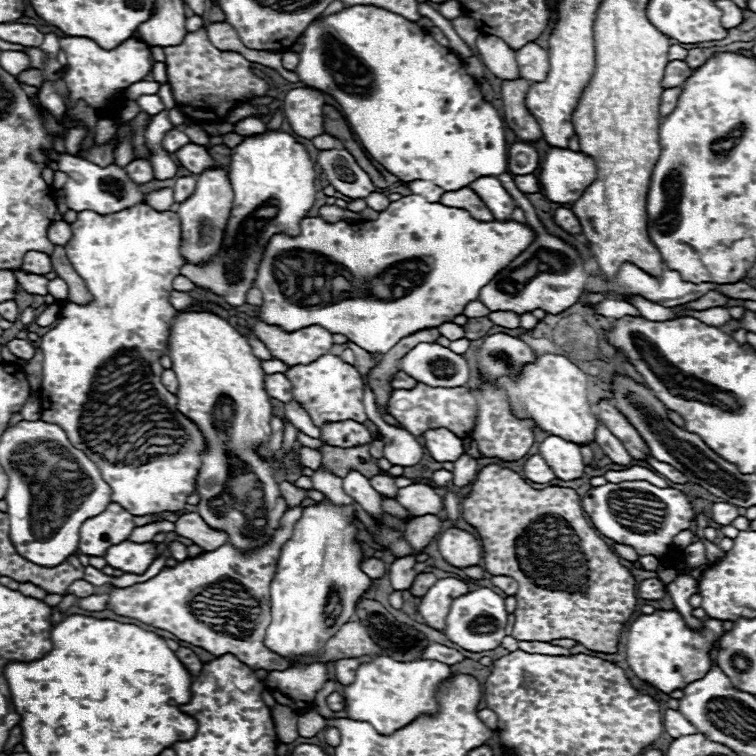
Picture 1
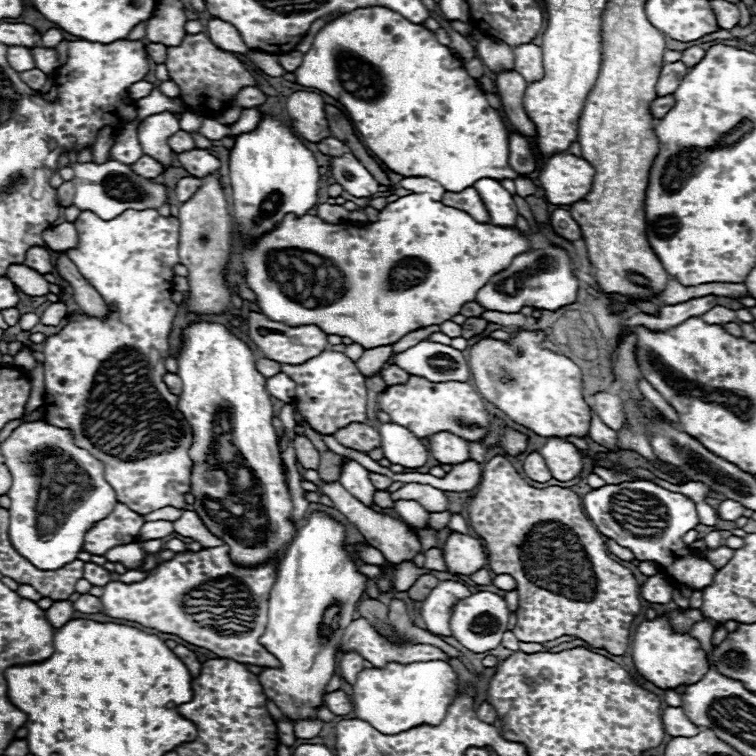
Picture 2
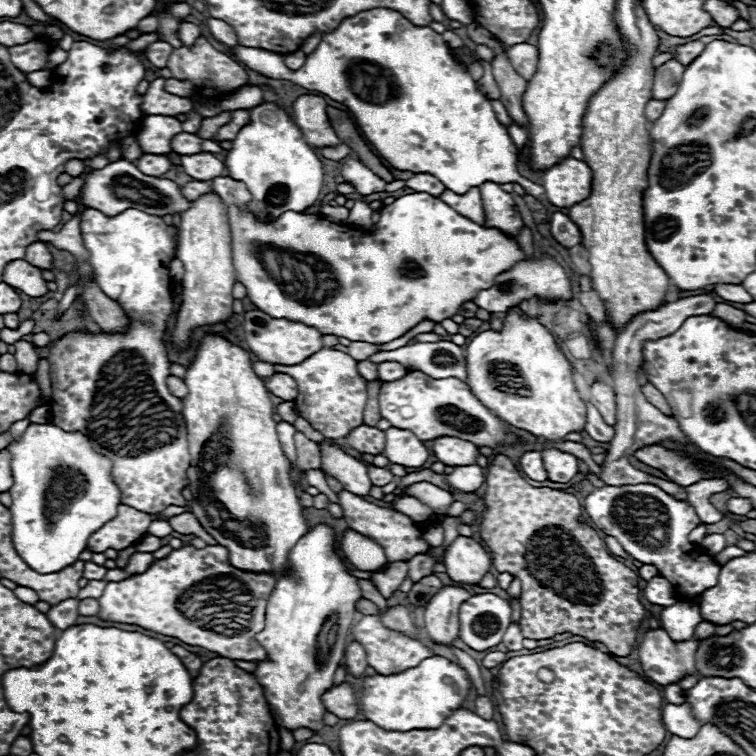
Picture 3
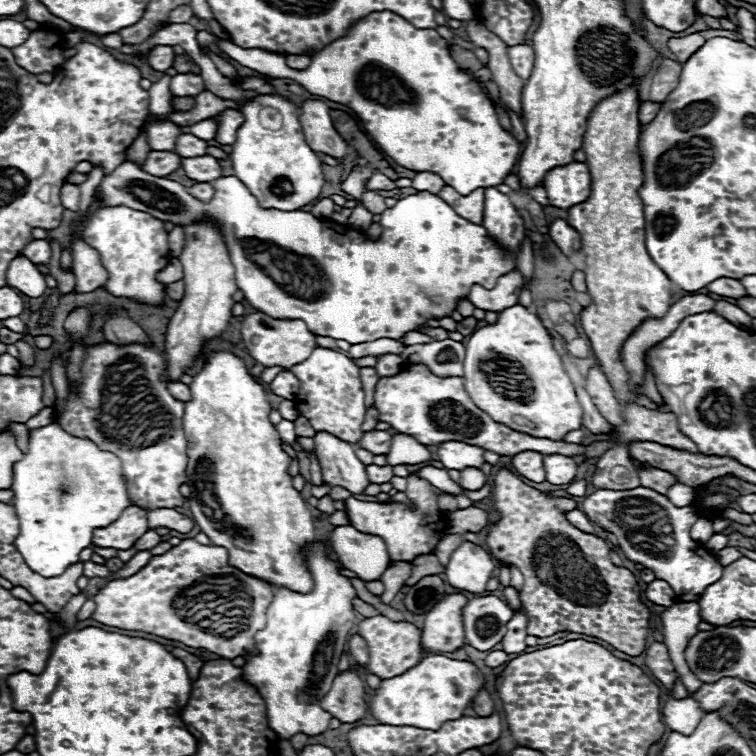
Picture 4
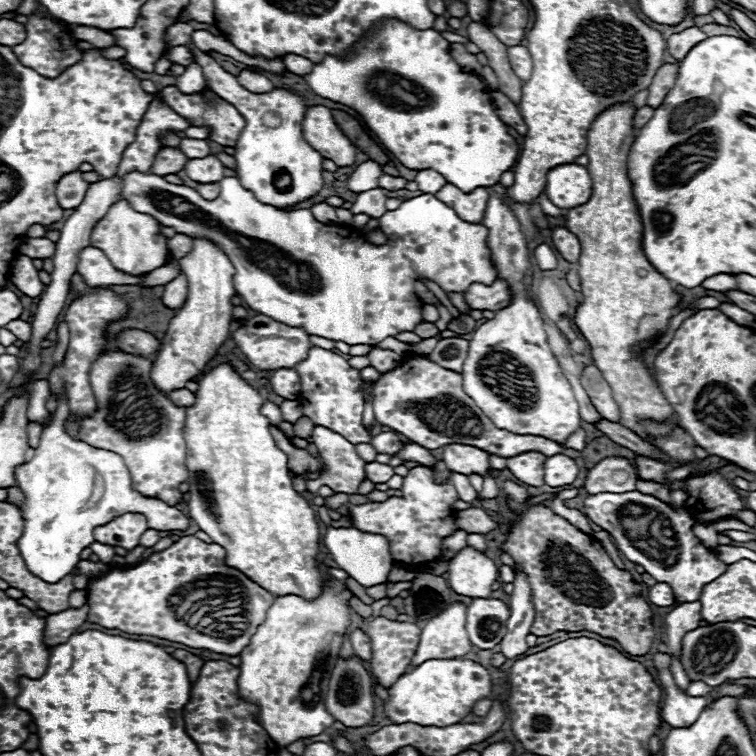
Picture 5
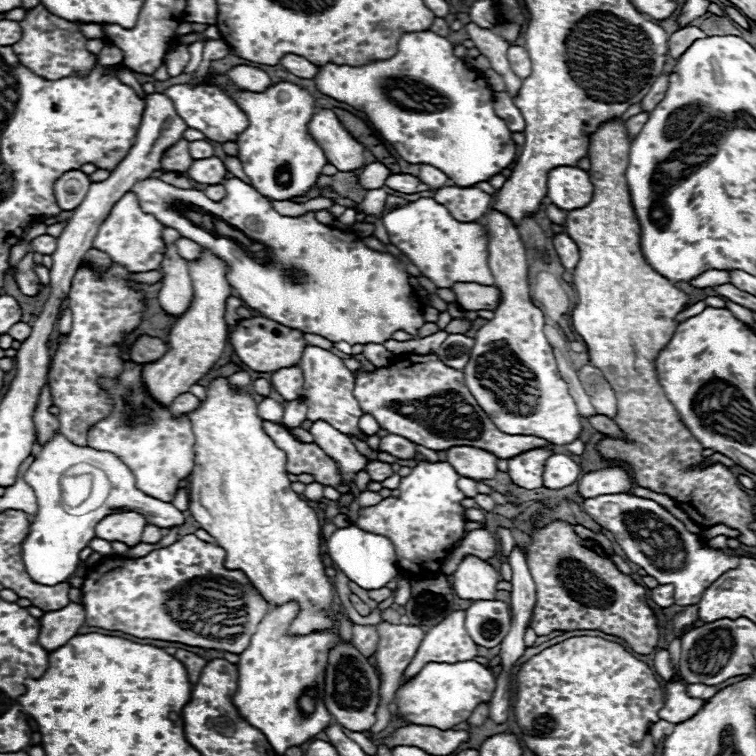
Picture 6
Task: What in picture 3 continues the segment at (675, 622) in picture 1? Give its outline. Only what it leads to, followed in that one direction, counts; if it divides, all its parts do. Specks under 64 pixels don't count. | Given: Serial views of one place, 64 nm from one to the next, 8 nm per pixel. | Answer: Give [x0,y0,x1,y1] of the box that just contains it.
[638,628,696,686]

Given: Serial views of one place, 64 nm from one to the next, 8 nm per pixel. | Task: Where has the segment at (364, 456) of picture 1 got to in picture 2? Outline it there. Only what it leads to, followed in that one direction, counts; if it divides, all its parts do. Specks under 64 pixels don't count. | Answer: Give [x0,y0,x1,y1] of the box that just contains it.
[300,422,344,482]

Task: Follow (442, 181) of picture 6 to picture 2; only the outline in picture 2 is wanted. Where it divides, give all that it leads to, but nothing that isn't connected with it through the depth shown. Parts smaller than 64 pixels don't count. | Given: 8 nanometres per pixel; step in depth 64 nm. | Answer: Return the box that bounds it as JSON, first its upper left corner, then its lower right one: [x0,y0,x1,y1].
[400,178,446,200]

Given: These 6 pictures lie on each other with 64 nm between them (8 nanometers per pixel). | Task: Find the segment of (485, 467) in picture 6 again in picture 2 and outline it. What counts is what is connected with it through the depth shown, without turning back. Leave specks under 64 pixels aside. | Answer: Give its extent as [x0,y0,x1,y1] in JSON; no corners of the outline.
[428,432,470,464]

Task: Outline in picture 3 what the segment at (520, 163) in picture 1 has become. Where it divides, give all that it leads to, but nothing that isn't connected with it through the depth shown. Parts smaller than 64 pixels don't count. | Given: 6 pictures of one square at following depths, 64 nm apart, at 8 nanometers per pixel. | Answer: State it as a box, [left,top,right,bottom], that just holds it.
[508,122,528,150]

